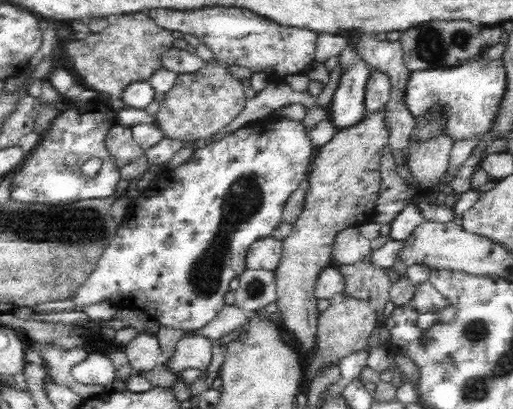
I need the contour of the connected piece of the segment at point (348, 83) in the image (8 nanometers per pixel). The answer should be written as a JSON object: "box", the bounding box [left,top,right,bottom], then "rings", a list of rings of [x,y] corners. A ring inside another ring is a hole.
{"box":[327,42,371,131],"rings":[[[349,42],[341,50],[339,57],[339,65],[345,72],[327,106],[327,119],[337,131],[359,125],[359,122],[369,114],[365,110],[365,93],[371,72],[370,67],[360,59]]]}

